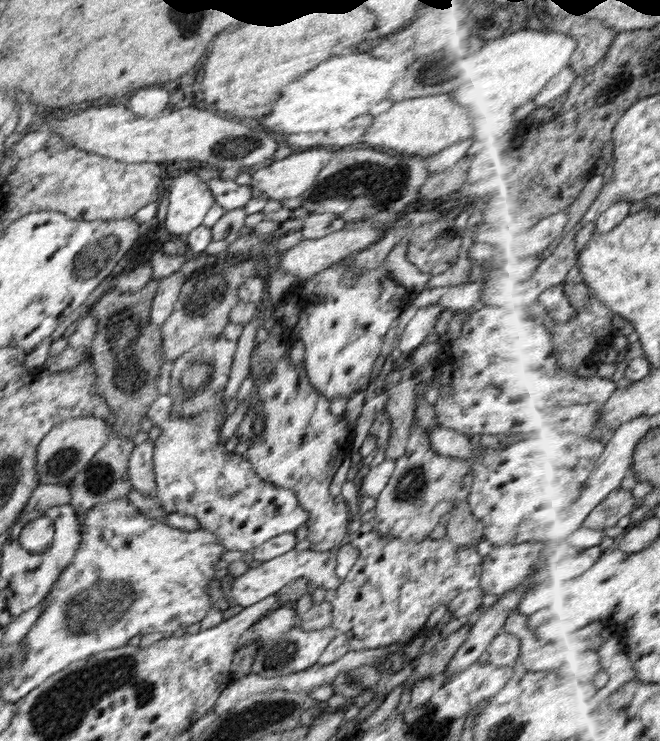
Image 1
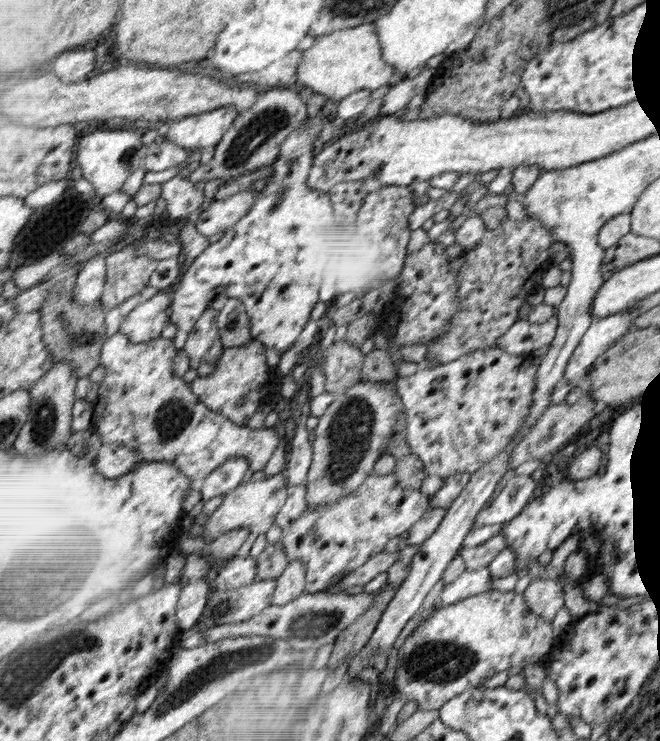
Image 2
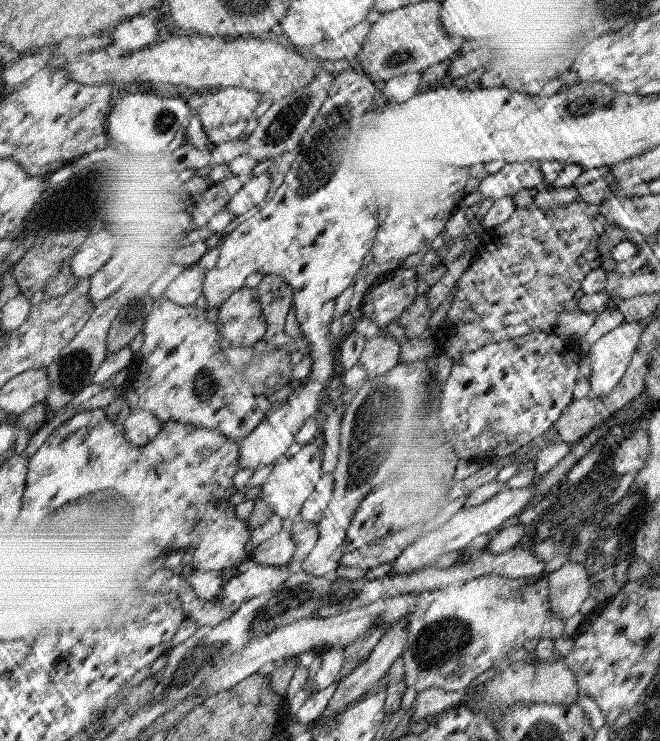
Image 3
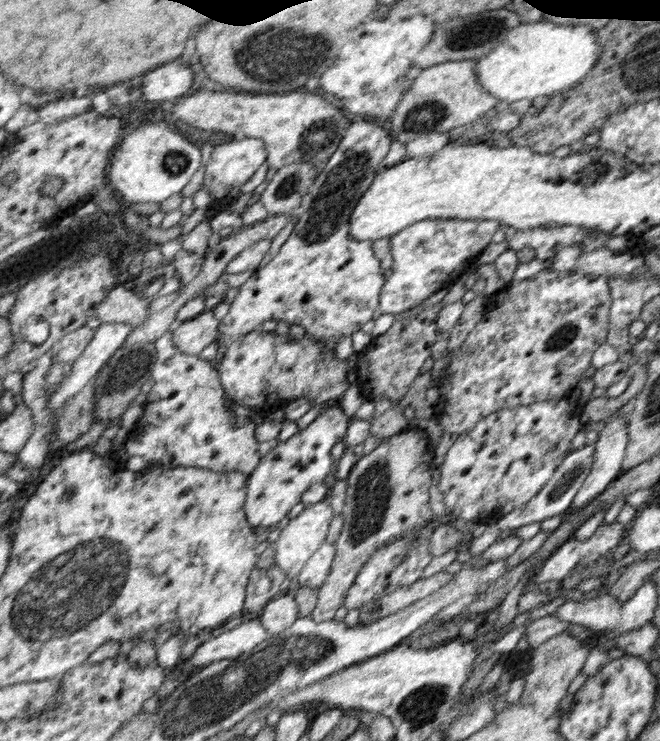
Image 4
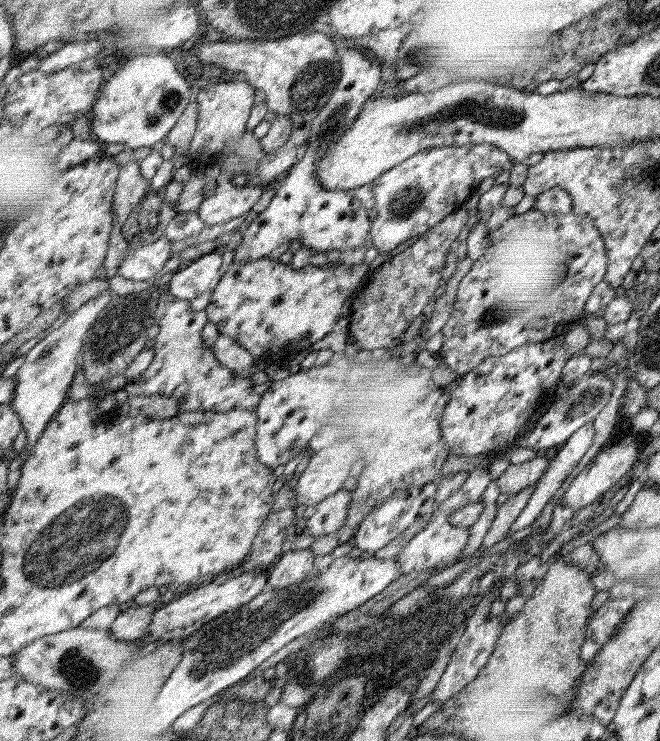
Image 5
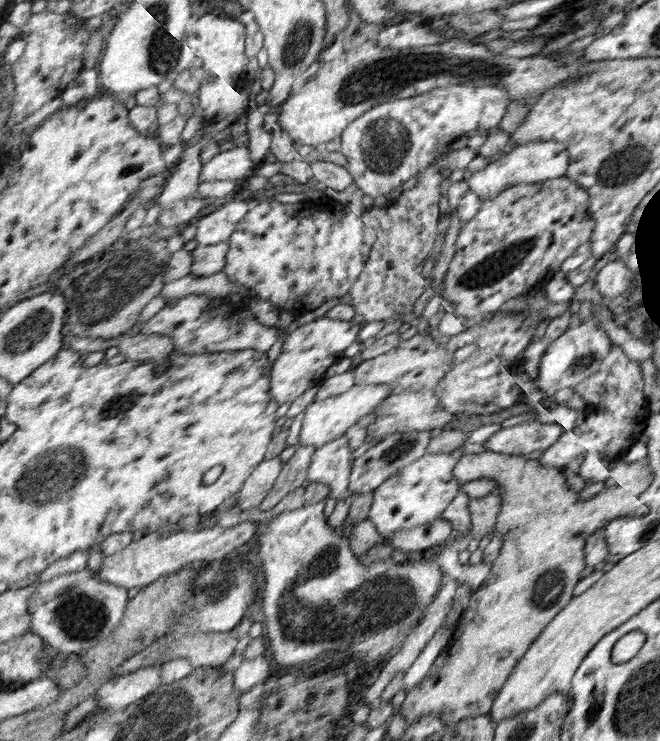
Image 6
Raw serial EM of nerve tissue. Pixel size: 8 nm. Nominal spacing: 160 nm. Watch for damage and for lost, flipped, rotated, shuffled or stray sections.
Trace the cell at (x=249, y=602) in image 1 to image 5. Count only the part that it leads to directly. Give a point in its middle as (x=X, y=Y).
(x=324, y=475)

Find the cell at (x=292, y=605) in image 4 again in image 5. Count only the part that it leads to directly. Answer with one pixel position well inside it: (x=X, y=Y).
(x=295, y=566)

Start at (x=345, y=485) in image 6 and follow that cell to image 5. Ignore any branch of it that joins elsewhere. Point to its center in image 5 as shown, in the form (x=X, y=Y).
(x=330, y=514)

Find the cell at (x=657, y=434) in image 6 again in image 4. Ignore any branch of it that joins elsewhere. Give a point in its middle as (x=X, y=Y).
(x=606, y=616)

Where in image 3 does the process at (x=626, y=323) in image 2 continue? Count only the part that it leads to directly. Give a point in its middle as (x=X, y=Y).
(x=611, y=355)

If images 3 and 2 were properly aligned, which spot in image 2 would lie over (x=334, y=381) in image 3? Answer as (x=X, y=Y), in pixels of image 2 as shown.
(x=304, y=403)

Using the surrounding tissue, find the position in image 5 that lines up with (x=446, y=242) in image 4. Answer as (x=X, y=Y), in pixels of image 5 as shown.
(x=438, y=180)

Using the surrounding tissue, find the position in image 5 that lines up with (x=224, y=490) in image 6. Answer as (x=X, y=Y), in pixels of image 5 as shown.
(x=244, y=543)

